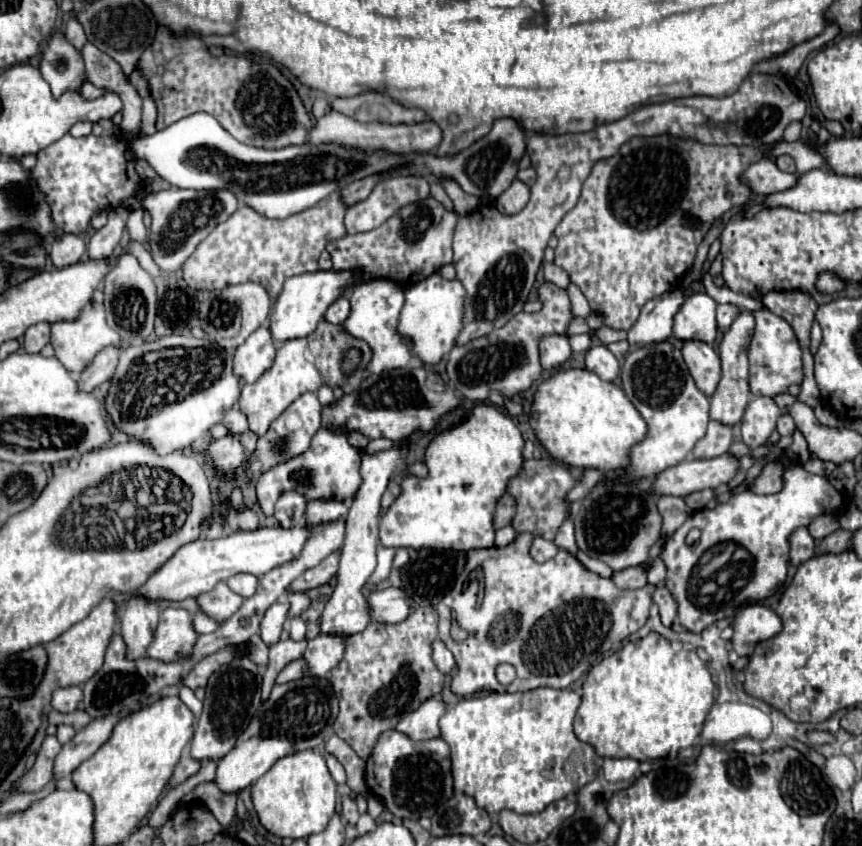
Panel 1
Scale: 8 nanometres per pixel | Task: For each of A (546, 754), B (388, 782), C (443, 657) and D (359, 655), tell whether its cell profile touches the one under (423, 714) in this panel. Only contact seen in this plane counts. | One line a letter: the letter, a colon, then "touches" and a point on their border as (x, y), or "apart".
A: touches (439, 721)
B: touches (415, 739)
C: apart
D: touches (416, 708)

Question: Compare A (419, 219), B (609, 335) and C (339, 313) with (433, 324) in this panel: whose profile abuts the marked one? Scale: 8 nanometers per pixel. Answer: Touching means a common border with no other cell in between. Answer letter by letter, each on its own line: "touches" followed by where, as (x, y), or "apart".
A: touches (421, 279)
B: apart
C: apart

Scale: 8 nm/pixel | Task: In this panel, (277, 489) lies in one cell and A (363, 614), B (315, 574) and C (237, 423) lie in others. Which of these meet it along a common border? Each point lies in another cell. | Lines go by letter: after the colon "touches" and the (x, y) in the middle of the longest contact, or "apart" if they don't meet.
A: touches (360, 475)
B: apart
C: apart

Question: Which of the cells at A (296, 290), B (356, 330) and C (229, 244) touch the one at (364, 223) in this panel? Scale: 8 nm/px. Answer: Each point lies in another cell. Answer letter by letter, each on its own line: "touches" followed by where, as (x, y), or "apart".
A: apart
B: apart
C: touches (344, 221)

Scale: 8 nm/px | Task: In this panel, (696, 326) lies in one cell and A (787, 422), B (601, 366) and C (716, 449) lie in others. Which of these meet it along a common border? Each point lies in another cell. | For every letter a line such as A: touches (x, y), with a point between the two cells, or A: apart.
A: apart
B: apart
C: apart

